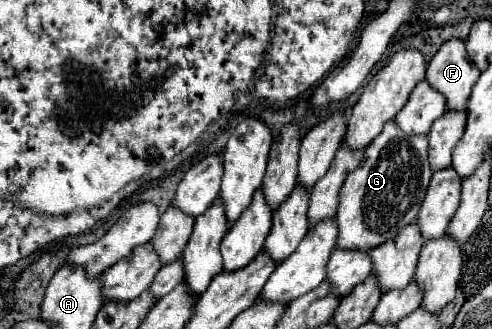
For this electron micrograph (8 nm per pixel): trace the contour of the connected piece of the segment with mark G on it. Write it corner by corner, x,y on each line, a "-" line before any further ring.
395,120
387,122
375,142
367,146
359,168
349,172
343,182
337,208
339,248
373,250
375,246
395,238
395,234
399,234
403,226
411,224
417,218
417,212
423,204
427,186
433,176
427,148
427,136
419,134
409,138

